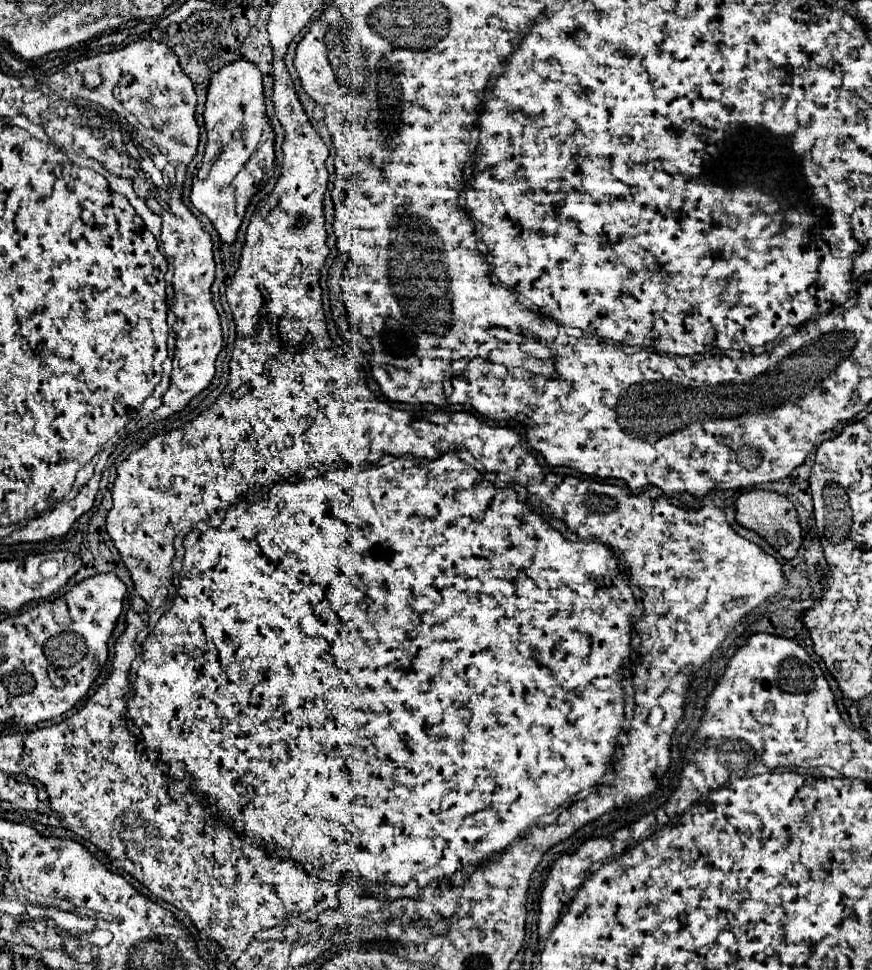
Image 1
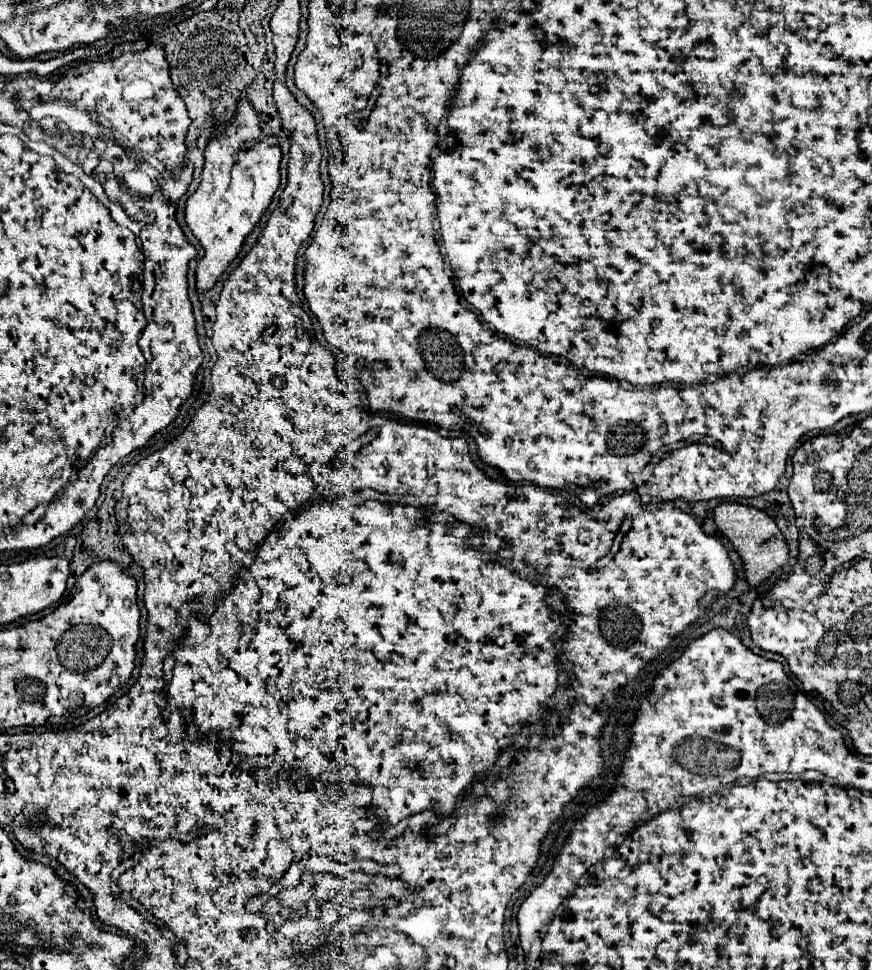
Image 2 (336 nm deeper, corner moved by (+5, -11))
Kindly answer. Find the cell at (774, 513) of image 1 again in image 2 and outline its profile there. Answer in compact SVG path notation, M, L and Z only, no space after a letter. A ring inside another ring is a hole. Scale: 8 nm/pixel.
M720 503L714 509L714 523L722 531L722 535L726 535L730 539L732 547L740 555L740 559L744 563L746 583L750 587L760 585L768 575L772 575L776 569L780 569L782 565L788 563L786 541L784 541L780 529L776 527L774 519L768 517L764 511L760 511L756 507L738 505L738 503Z

